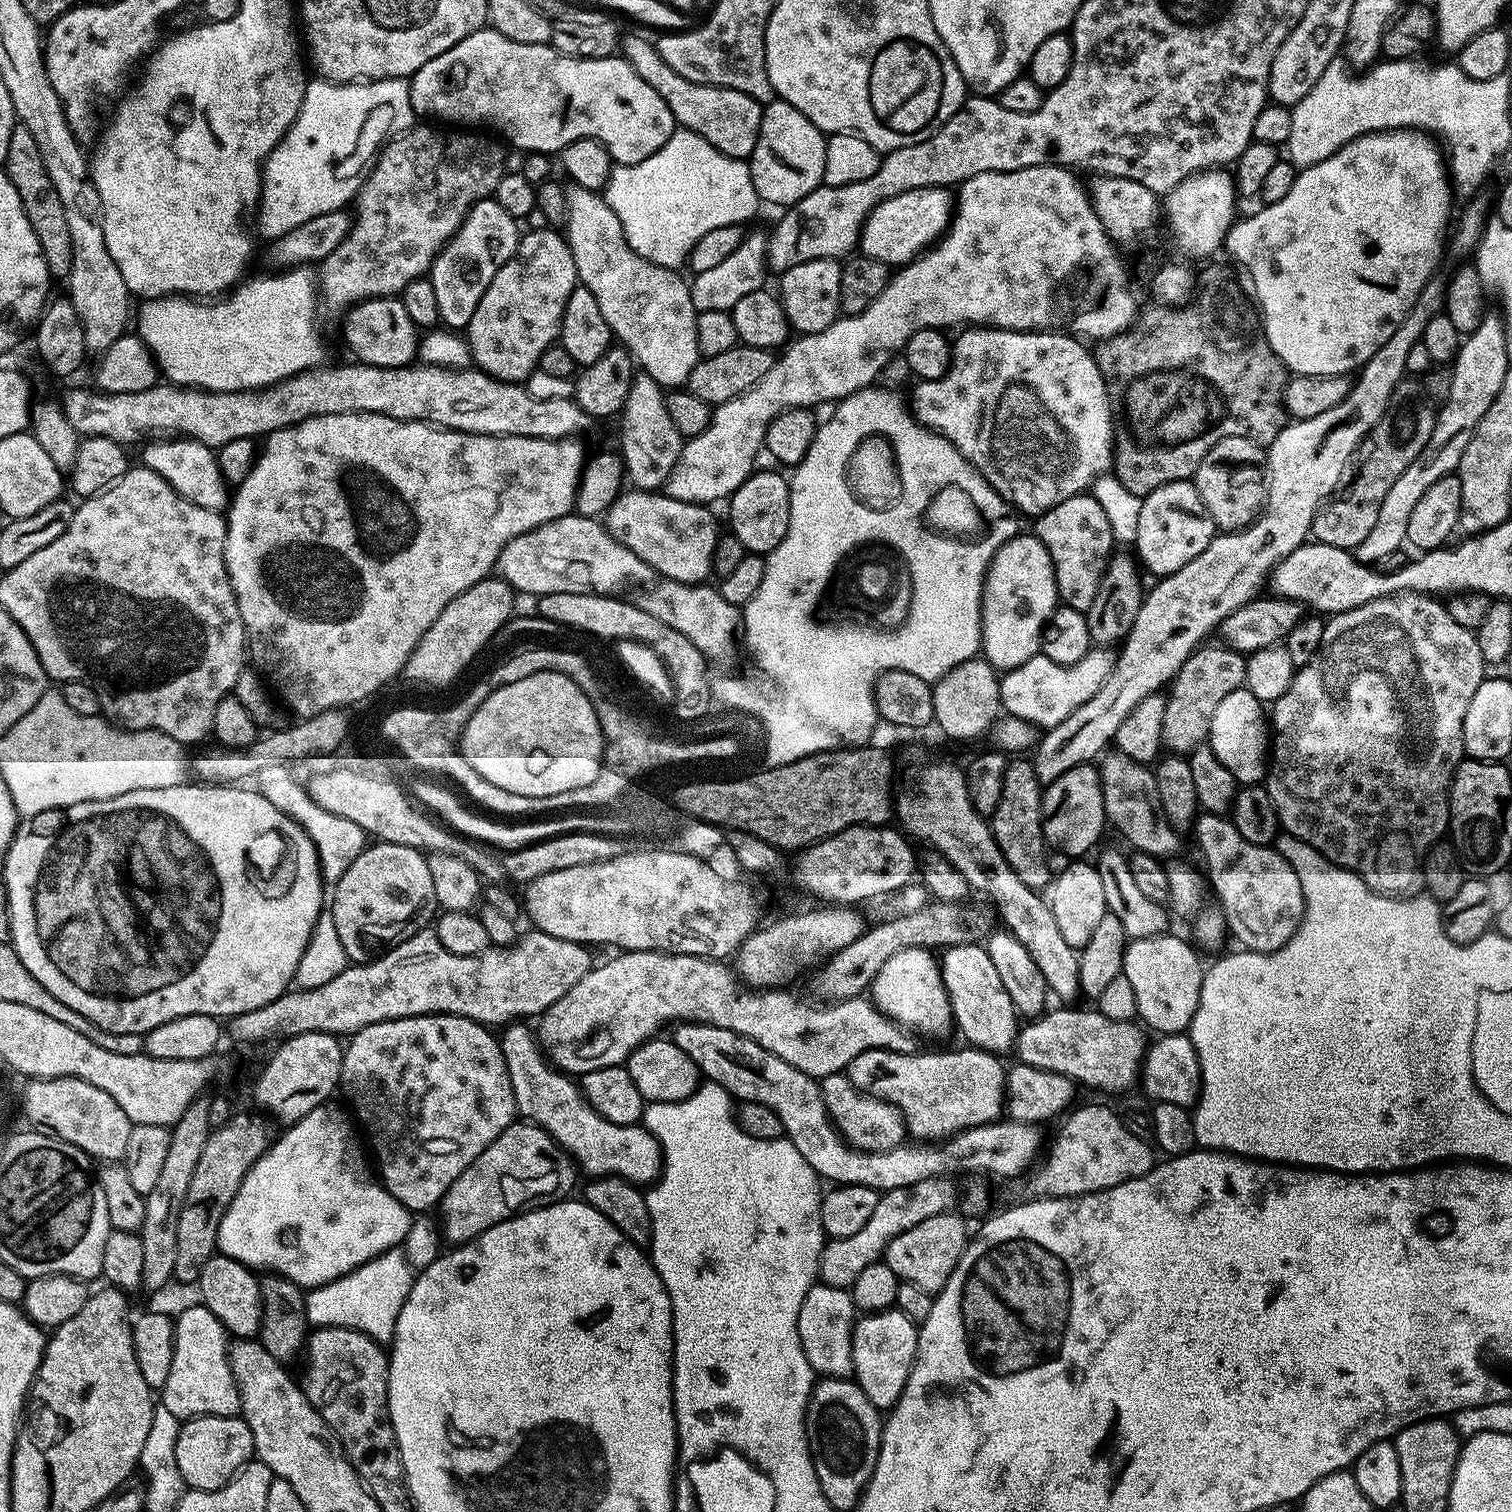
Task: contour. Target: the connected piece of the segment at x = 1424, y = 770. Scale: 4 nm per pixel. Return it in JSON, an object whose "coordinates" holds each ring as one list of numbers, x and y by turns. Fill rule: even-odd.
{"coordinates":[[1400,592,1397,596,1387,596,1386,598,1371,600,1370,602,1366,602,1366,606,1358,606,1354,610,1335,613,1325,623,1324,633,1322,634,1322,646,1318,650,1318,654,1309,664,1296,670,1296,675,1293,676,1290,686,1286,690,1286,694,1282,694,1282,698,1275,700,1270,708,1270,732,1272,737,1270,740,1270,763,1266,768,1266,787,1270,798,1274,802,1274,810,1276,811,1277,818,1280,819,1281,829,1287,835,1296,836,1302,842,1314,846,1314,850,1318,850,1323,859,1328,860,1332,864,1337,864,1339,868,1345,868,1356,873,1357,876,1361,876,1373,892,1382,892,1385,894,1415,893,1422,884,1422,869,1424,867,1425,856,1432,849,1432,845,1443,837,1440,835,1443,832,1445,835,1446,829,1450,824,1450,789,1452,786,1452,777,1456,775,1456,768,1460,765,1461,760,1465,759,1462,722,1466,718,1466,710,1470,706,1470,698,1474,698,1478,686,1486,679,1486,672,1484,671,1486,671,1486,665,1482,654,1478,650,1475,631,1466,626,1458,626,1458,622,1454,622,1454,618,1450,618,1447,607,1439,599,1426,596,1422,592]]}

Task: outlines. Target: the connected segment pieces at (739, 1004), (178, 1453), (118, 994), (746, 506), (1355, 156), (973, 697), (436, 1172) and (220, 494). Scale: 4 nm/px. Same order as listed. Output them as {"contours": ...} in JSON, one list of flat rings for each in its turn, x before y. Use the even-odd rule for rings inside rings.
{"contours":[[[621,951,613,956,616,956,613,960,593,966,539,1017,538,1039,541,1049,549,1061,565,1074,583,1074,623,1065,636,1047,653,1039,663,1024,671,1025,673,1022,713,1024,719,1028,734,1030,734,1034,742,1034,758,1042,762,1050,778,1054,782,1062,790,1062,794,1070,802,1070,802,1074,817,1082,835,1072,844,1072,848,1064,866,1050,885,1048,898,1054,910,1054,918,1048,917,1037,909,1029,882,1014,864,994,836,1003,821,1003,819,1006,815,1003,803,1004,802,1001,795,1000,788,990,750,988,738,979,737,973,729,965,729,969,727,968,727,963,707,956,662,951]],[[243,1415,193,1416,181,1423,178,1446,174,1446,174,1458,178,1458,178,1471,185,1485,197,1492,213,1492,232,1479,253,1459,256,1447,250,1434,250,1426]],[[185,782,178,786,166,786,165,788,155,788,154,790,130,790,126,794,118,794,114,798,78,802,74,806,63,809,62,814,49,815,45,819,49,820,45,822,44,829,40,829,39,823,41,821,39,819,25,819,17,827,16,835,13,836,12,841,8,843,7,854,2,857,2,864,4,864,2,886,8,895,8,918,12,931,16,934,36,931,36,940,40,943,40,949,37,952,31,952,30,949,21,947,19,949,20,961,26,966,26,970,30,970,30,974,34,974,34,978,38,978,38,982,42,982,42,986,46,986,46,990,50,990,50,994,54,994,54,998,58,998,58,1002,66,1002,66,1006,70,1006,70,1010,82,1014,82,1018,90,1018,90,1022,94,1022,102,1030,110,1030,114,1034,134,1034,135,1032,147,1034,150,1030,154,1030,154,1026,162,1026,162,1022,170,1022,174,1018,189,1016,190,1014,206,1014,217,1018,231,1018,244,1014,247,1011,257,1010,258,1007,274,1002,275,999,289,991,296,975,298,962,306,950,308,940,312,937,316,920,320,917,322,911,320,903,323,900,325,903,326,900,326,888,322,883,320,865,317,862,316,853,313,851,312,844,306,842,304,832,295,821,276,809,256,790,247,792,244,786,200,786,204,788,191,788,190,785,191,783],[24,904,32,904,32,912,24,912]],[[753,471,751,476,738,486,738,490,727,501,728,520,732,523,731,535,742,542,745,553,767,554,786,538,790,526,790,490,789,481,780,472]],[[1395,128,1389,132,1367,132,1356,140,1350,141,1342,150,1314,166,1297,171,1294,186,1282,202,1264,204,1261,212,1253,216,1237,219,1223,247,1248,271,1252,279,1252,288,1256,291,1255,303,1262,317,1264,339,1278,354,1289,373,1298,376,1343,376,1355,373,1364,367,1371,356,1380,349,1382,342,1394,334,1394,330,1404,321,1406,314,1414,306,1422,286,1433,279,1436,263,1440,260,1440,251,1446,248,1446,233,1450,228,1448,215,1452,212,1453,185,1450,183,1450,172,1446,167,1446,156,1440,153,1441,145,1429,133,1414,128]],[[977,658,954,666,944,677,932,684,934,694,934,724,940,727,952,740,976,740,979,736,987,737,993,724,1002,716,1000,702,1000,676,987,660]],[[434,1013,426,1016,394,1018,392,1021,382,1021,378,1022,376,1025,366,1026,360,1032,356,1032,350,1036,350,1039,347,1041,349,1044,345,1043,343,1045,344,1057,342,1058,342,1066,340,1067,339,1087,342,1089,342,1092,344,1088,344,1096,350,1103,352,1103,352,1108,356,1111,357,1117,355,1116,355,1119,358,1121,358,1124,358,1119,360,1119,361,1125,359,1124,359,1127,362,1129,362,1132,362,1127,364,1127,364,1132,368,1135,369,1142,372,1143,372,1152,376,1155,377,1162,380,1163,380,1172,378,1168,379,1179,382,1181,384,1187,388,1189,389,1194,391,1194,394,1198,398,1198,398,1202,402,1202,402,1206,406,1206,408,1211,413,1214,424,1214,429,1210,435,1209,437,1205,439,1205,440,1201,443,1200,446,1190,456,1181,458,1177,460,1177,460,1175,463,1174,465,1170,468,1169,469,1166,472,1165,474,1161,476,1161,478,1154,482,1154,482,1150,489,1148,489,1146,498,1138,498,1134,502,1134,502,1130,509,1128,509,1126,517,1119,518,1113,516,1110,516,1099,514,1098,514,1090,510,1086,510,1074,506,1070,506,1062,504,1061,504,1055,500,1049,500,1041,495,1035,492,1037,488,1032,491,1031,489,1031,485,1025,480,1024,478,1021,471,1020,470,1018,450,1016,446,1013]],[[156,438,145,444,148,445,144,448,143,467,157,472,179,496,194,502,198,506,202,506,206,510,223,513,227,509,230,503,230,488,225,481,224,475,220,472,220,467,216,461,216,452,209,448,208,445,187,438]]]}

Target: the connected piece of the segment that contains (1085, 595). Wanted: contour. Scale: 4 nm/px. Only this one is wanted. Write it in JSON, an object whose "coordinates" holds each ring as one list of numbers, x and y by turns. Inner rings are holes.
{"coordinates":[[1081,494,1058,502,1041,516,1035,517,1034,534,1046,546,1054,562,1054,578,1063,607,1087,613,1094,603,1094,594,1102,582,1102,574,1114,555,1114,541,1109,518,1091,494]]}

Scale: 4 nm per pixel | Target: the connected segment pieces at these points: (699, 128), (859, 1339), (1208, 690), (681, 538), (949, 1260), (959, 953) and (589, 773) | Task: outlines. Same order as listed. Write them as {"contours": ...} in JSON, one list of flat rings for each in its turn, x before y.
{"contours":[[[625,35,622,40,622,55,634,66,634,70,647,82,653,90,662,94,662,102,670,106,670,114,674,114,677,125,689,128,694,134,706,138,712,148,722,154,733,156,735,160,747,161,758,142,758,134,762,126,763,107,750,94,742,94,733,88,719,88,713,84,690,82,690,78,682,78,678,70,670,70,658,54,655,43,644,36]],[[899,1310,870,1312,853,1323,852,1376,878,1410,890,1410,899,1402,916,1360,917,1335,917,1325]],[[1205,643,1186,658,1166,692,1166,714,1162,718,1163,747,1172,754,1190,754,1207,741,1214,710,1226,694,1245,687,1246,659,1223,643]],[[624,490,604,512,602,523,626,550,634,550,657,577,683,584,702,584,713,575,712,559,722,535,712,511,707,504,682,502,659,491]],[[956,1214,926,1218,926,1222,918,1222,918,1226,906,1230,888,1243,882,1260,890,1266,890,1270,894,1270,901,1282,913,1284,929,1294,941,1292,946,1286,970,1239,970,1231,964,1225,963,1218,952,1215]],[[955,944,952,948,945,948,939,953,938,963,942,982,946,986,946,994,950,998,952,1019,955,1031,965,1036,967,1043,973,1048,980,1048,984,1052,1004,1054,1013,1047,1018,1031,1018,1013,1014,1002,1010,1002,1010,994,1006,994,1006,986,1002,986,1002,978,998,975,998,966,990,962,990,954,980,944]],[[539,672,520,682,493,690,477,707,459,735,458,752,487,782,513,794,548,798,554,794,593,785,600,777,600,766,604,762,604,744,603,730,585,689,578,687,566,674]]]}

